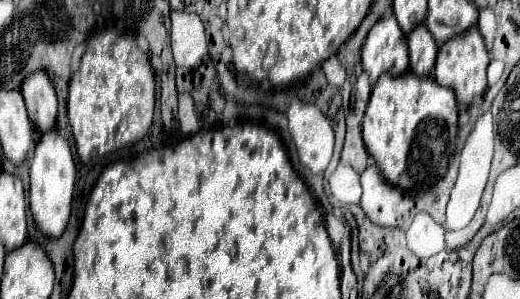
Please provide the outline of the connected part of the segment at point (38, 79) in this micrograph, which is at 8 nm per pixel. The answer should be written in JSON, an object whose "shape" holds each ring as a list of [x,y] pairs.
{"shape":[[[37,70],[29,78],[25,78],[21,86],[21,94],[27,104],[29,120],[39,132],[49,132],[57,122],[57,94],[47,72]]]}

